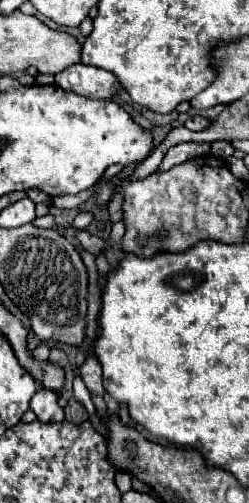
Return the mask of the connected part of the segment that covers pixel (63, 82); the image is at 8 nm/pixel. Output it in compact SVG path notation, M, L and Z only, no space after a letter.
M75 64L55 74L55 84L67 92L75 92L91 100L111 100L123 90L119 78L103 68L93 68L87 64Z

